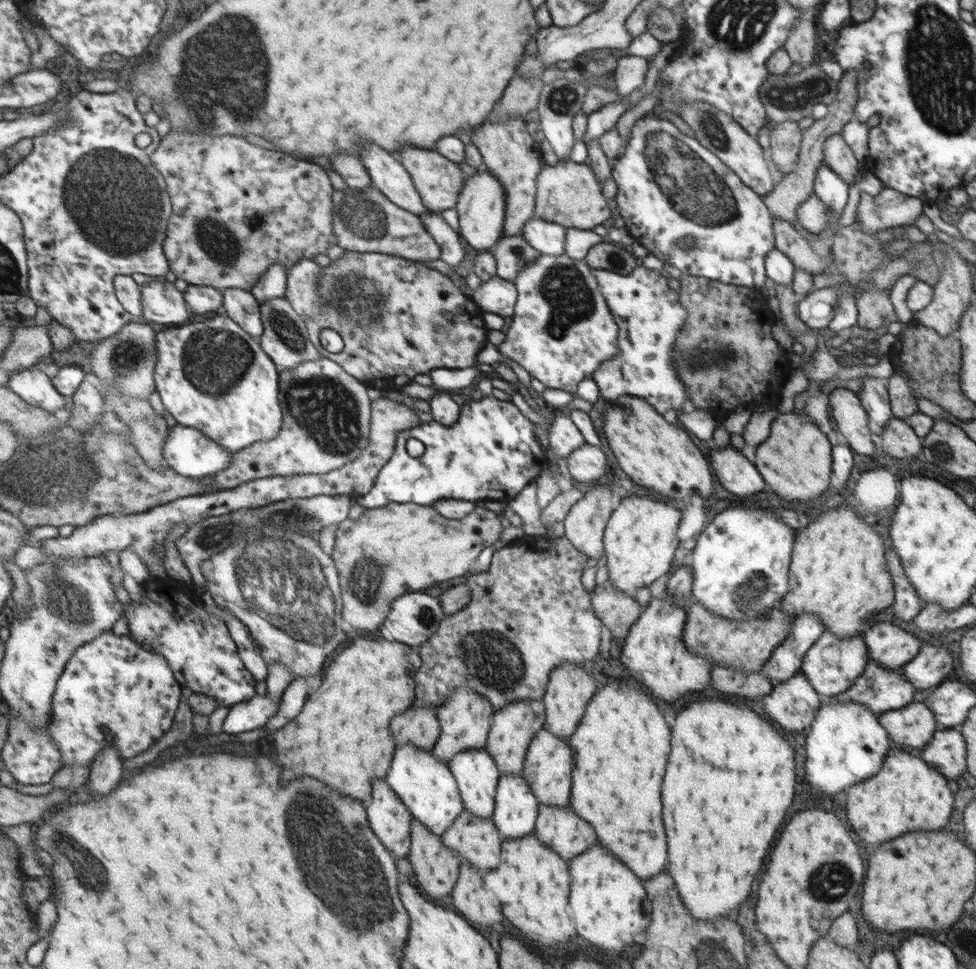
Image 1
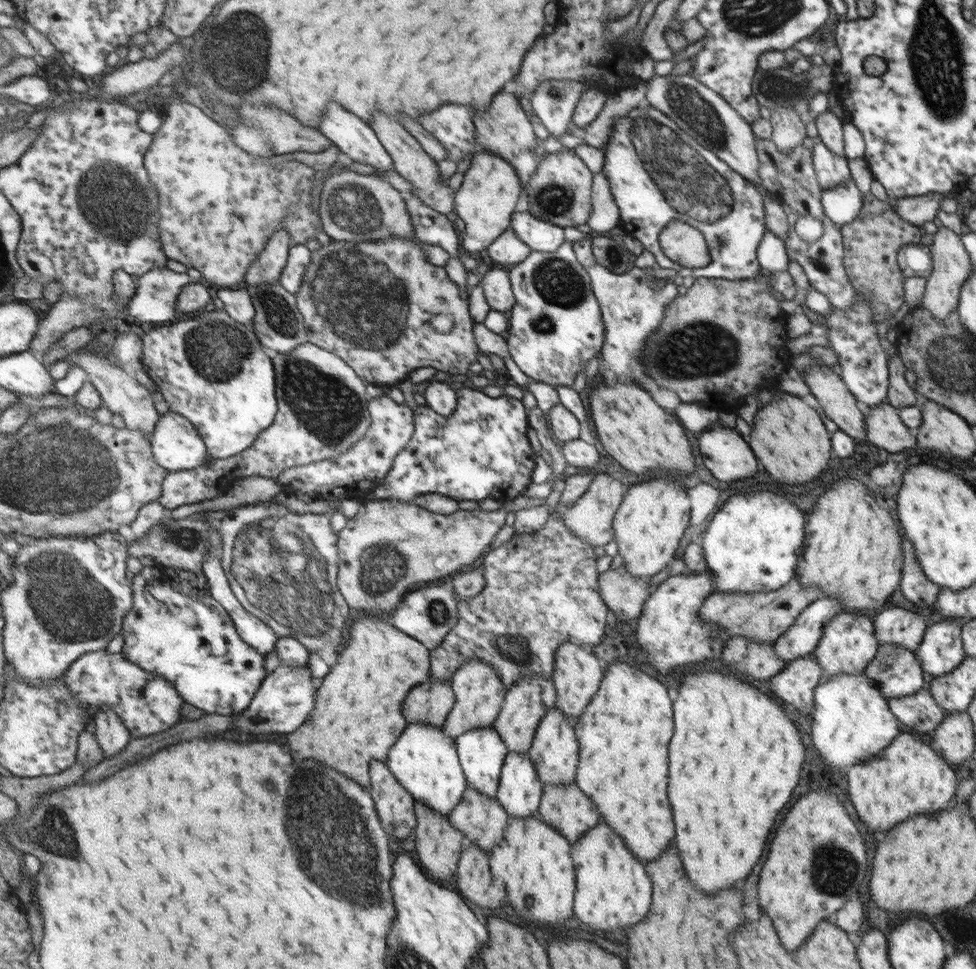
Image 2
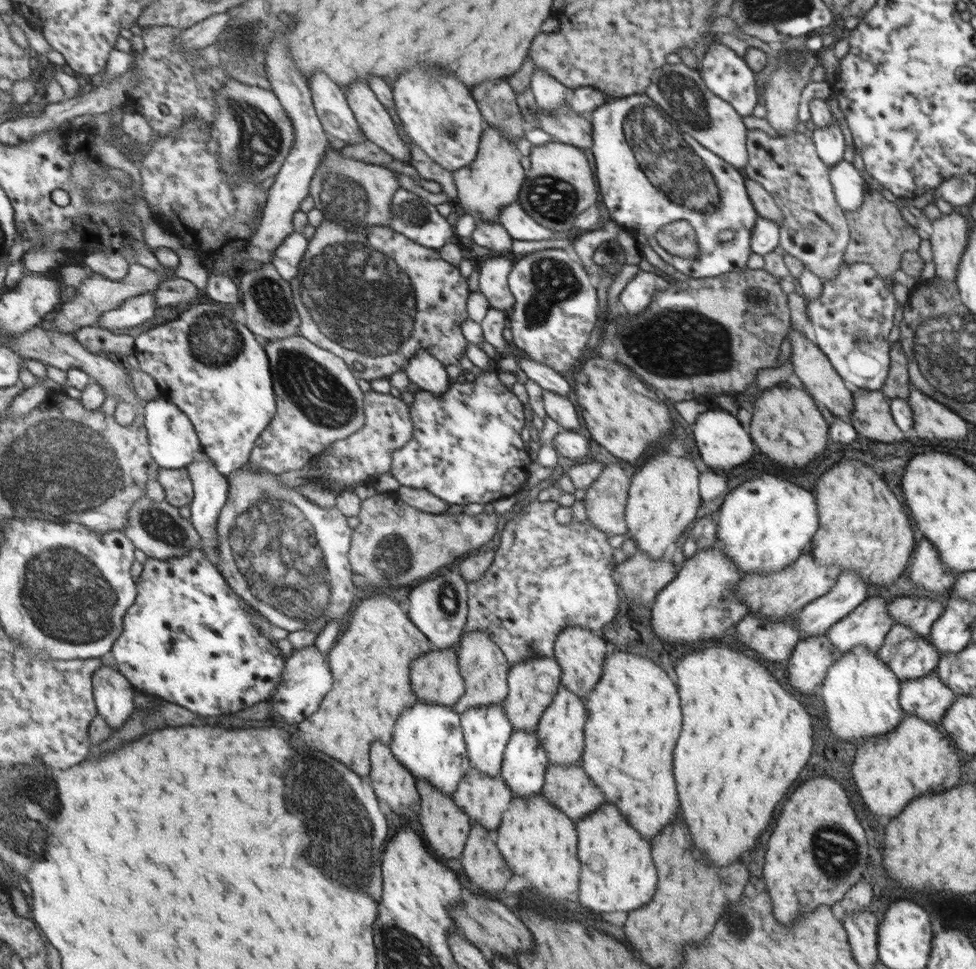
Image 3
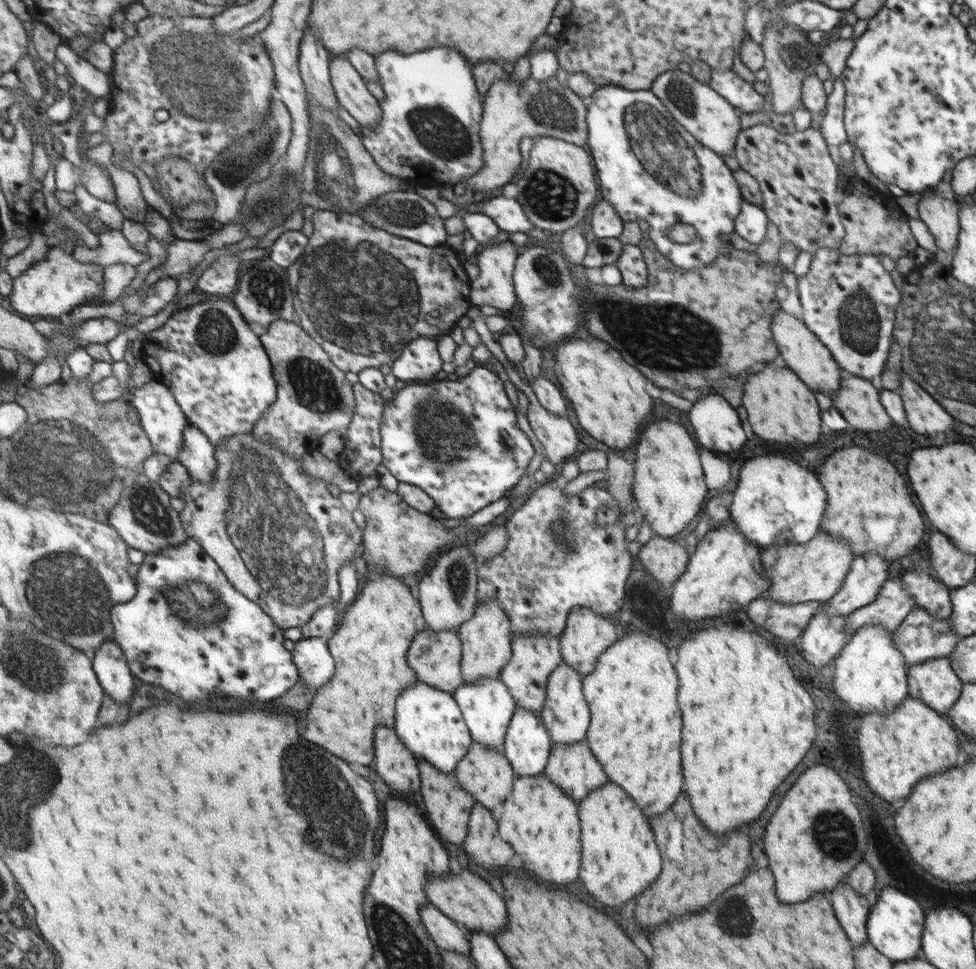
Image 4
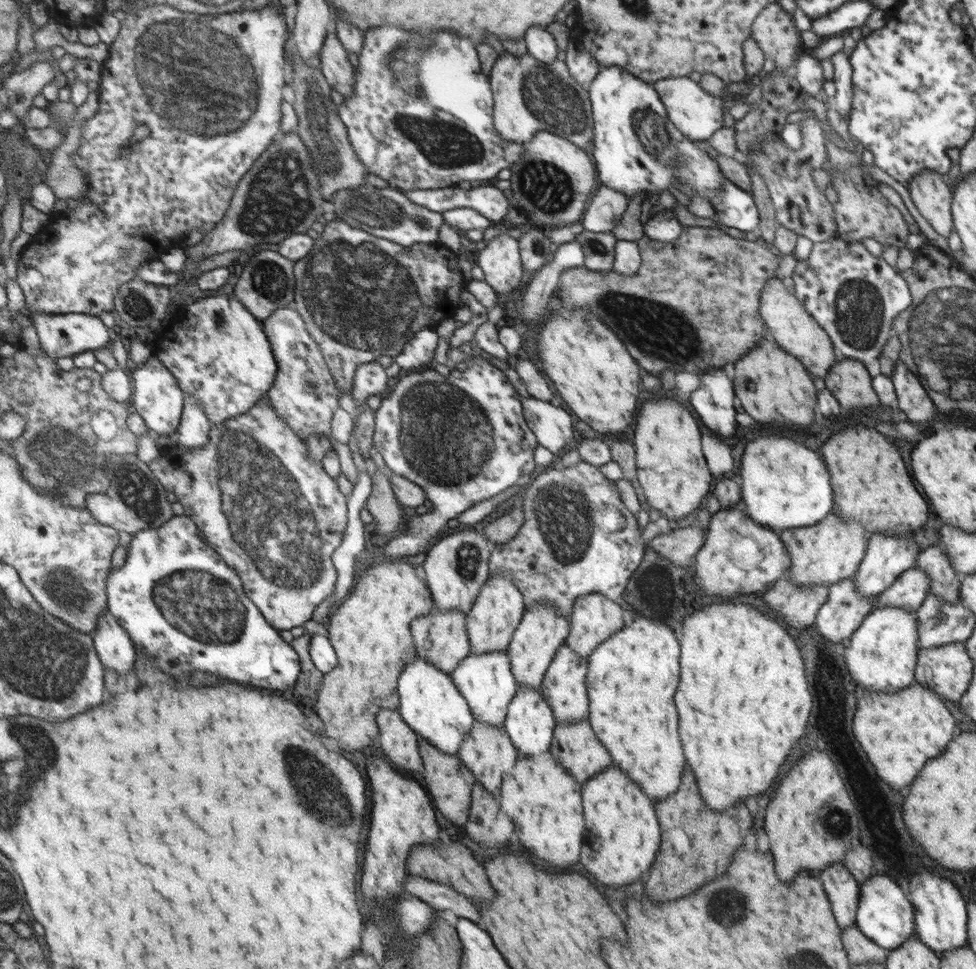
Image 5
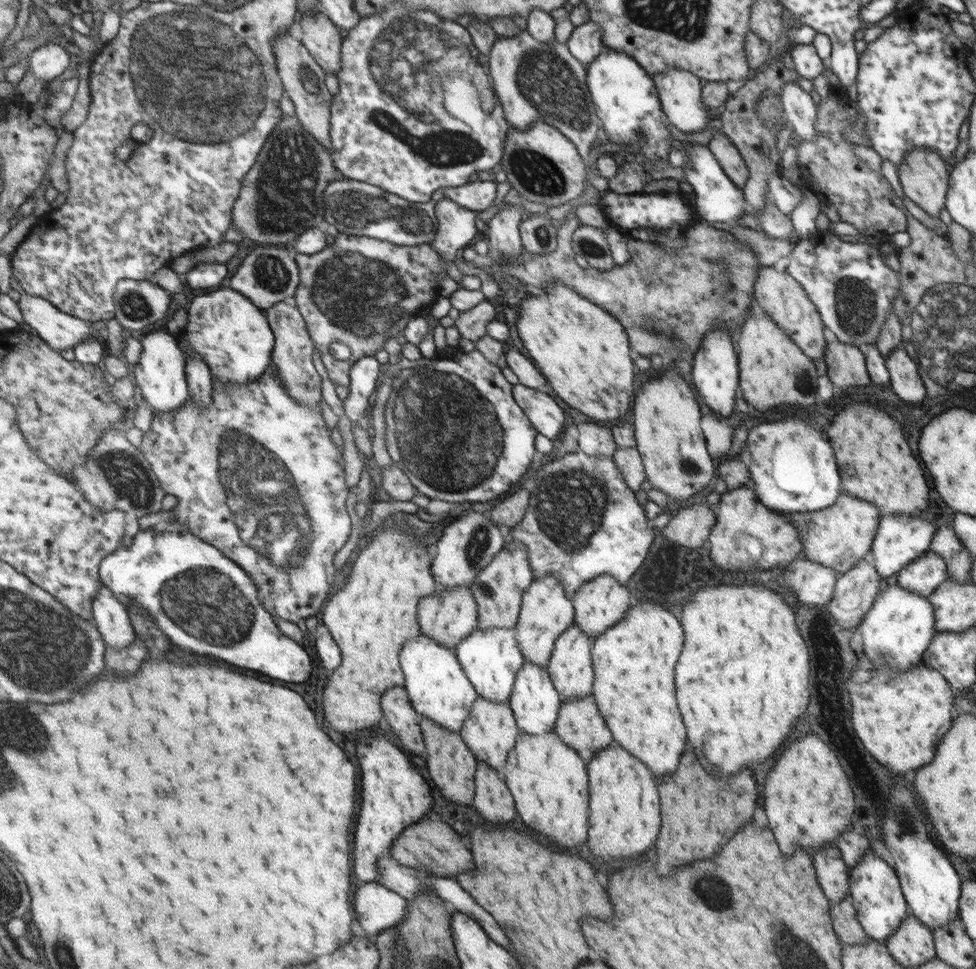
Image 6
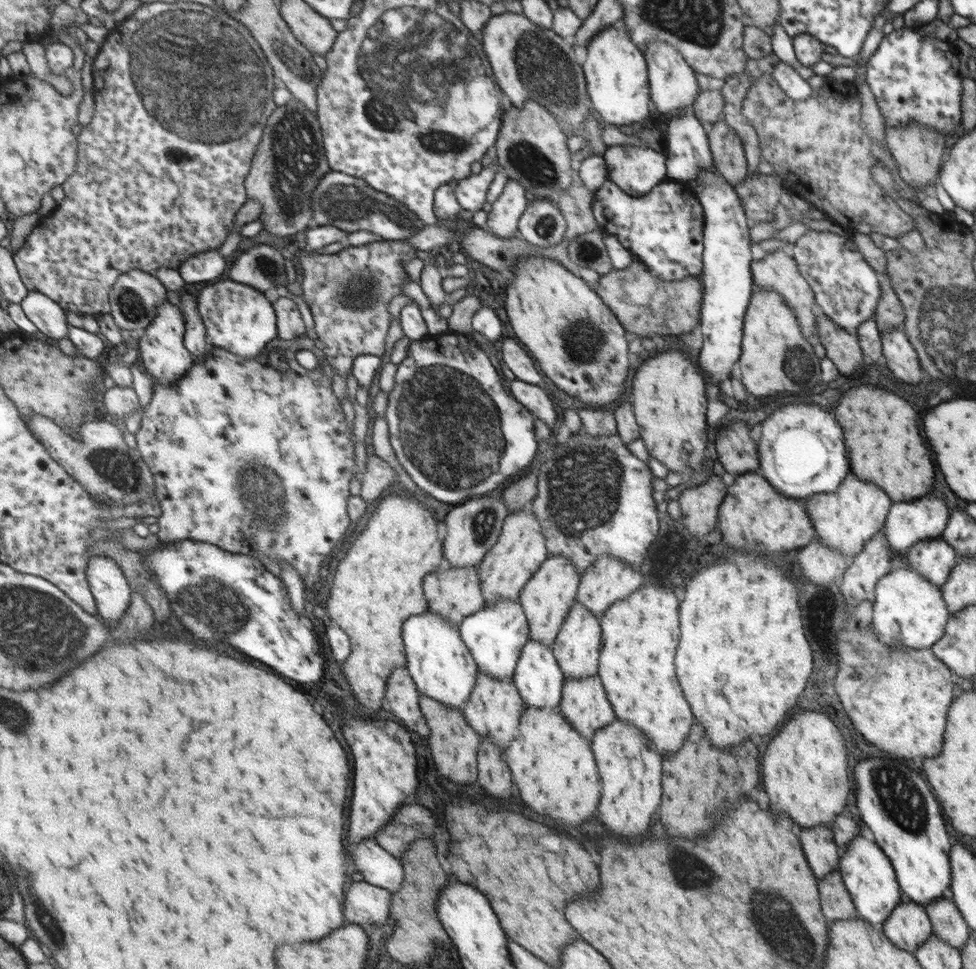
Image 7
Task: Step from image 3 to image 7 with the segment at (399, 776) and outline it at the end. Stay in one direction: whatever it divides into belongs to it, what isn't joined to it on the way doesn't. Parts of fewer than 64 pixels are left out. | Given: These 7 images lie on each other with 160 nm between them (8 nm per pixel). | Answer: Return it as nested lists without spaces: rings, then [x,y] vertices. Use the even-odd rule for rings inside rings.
[[[405,667],[396,668],[388,680],[386,699],[390,710],[401,720],[401,724],[409,730],[413,730],[419,736],[427,737],[430,734],[428,724],[417,706],[417,688],[410,673]]]

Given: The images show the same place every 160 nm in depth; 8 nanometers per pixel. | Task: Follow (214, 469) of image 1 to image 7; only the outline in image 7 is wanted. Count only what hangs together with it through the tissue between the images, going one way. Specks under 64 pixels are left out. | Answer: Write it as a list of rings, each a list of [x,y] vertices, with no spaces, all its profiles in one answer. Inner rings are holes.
[[[165,301],[158,306],[158,315],[153,322],[141,331],[140,342],[136,346],[139,361],[153,382],[160,385],[172,385],[191,371],[194,367],[193,354],[185,346],[186,317],[175,304]]]

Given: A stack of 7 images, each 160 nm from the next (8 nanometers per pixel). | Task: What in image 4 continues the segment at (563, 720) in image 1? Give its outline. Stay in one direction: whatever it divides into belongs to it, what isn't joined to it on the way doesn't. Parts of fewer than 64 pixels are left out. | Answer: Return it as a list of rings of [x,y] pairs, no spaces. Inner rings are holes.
[[[574,607],[560,634],[563,662],[583,676],[589,674],[601,652],[615,642],[613,624],[587,607]]]

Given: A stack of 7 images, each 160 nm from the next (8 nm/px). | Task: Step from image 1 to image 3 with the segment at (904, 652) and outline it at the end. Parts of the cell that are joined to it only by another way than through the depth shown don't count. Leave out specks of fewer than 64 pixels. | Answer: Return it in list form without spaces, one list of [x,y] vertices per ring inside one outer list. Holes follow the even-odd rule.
[[[900,596],[888,603],[889,618],[913,629],[922,637],[930,633],[933,622],[939,618],[942,607],[929,597]]]

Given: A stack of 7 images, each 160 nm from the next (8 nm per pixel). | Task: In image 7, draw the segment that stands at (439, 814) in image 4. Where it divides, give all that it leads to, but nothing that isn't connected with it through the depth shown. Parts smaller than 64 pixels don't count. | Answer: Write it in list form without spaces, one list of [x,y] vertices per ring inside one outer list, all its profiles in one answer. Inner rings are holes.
[[[419,695],[419,708],[430,729],[428,746],[438,774],[455,782],[456,786],[471,784],[478,776],[477,752],[481,746],[479,732],[464,719],[462,709],[448,707],[423,695]]]

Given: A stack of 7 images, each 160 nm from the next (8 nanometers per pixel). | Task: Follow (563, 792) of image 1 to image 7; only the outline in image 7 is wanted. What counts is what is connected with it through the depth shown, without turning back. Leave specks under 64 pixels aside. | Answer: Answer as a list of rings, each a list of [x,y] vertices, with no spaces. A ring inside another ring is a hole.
[[[579,602],[572,604],[549,646],[561,672],[574,679],[595,675],[598,671],[598,655],[601,651],[599,640],[602,640],[602,632],[599,632],[597,618],[587,609]]]

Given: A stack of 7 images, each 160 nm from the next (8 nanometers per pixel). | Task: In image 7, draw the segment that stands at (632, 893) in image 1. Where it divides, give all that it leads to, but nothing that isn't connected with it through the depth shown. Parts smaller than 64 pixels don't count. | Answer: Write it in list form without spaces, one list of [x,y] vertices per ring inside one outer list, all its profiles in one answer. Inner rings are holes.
[[[613,720],[591,737],[591,748],[599,756],[599,772],[603,772],[603,800],[599,800],[599,820],[617,836],[639,836],[661,800],[661,758],[645,736],[631,724]]]

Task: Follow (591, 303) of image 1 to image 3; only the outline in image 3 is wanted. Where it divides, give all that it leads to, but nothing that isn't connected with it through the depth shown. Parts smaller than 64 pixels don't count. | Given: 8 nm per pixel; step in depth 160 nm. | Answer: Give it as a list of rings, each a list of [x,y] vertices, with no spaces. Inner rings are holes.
[[[564,249],[532,251],[513,261],[507,282],[514,296],[511,317],[507,319],[513,339],[511,347],[521,356],[535,360],[559,375],[569,376],[571,368],[565,366],[581,362],[579,358],[583,356],[597,316],[595,288],[589,284],[581,264]]]

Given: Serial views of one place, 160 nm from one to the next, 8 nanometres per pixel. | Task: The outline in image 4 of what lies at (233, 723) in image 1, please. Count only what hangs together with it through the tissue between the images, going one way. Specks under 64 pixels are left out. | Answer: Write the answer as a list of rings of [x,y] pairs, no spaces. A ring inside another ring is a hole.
[[[324,637],[301,638],[294,647],[294,661],[298,664],[300,678],[307,686],[319,690],[321,686],[325,686],[333,674],[335,674],[335,657],[330,651],[330,646]]]

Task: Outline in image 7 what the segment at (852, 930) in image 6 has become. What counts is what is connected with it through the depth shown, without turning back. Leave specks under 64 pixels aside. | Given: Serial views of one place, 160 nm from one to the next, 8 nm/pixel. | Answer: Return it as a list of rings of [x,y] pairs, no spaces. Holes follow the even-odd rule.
[[[837,871],[818,882],[819,900],[823,900],[823,916],[827,920],[847,920],[858,918],[846,887]]]

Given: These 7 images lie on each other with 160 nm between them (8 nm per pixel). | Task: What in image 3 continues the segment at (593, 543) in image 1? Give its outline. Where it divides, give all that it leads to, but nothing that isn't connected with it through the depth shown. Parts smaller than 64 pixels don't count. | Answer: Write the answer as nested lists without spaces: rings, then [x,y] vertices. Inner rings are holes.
[[[608,464],[602,468],[599,477],[586,489],[585,497],[581,500],[586,508],[586,517],[605,535],[620,534],[625,536],[628,532],[624,510],[629,483],[630,472],[619,468],[618,464]]]

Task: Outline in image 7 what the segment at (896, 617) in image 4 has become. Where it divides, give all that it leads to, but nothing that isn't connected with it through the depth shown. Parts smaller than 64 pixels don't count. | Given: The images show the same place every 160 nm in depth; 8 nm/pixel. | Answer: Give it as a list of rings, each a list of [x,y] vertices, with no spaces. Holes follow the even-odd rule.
[[[941,538],[920,540],[905,555],[909,567],[939,587],[947,580],[958,558],[952,546]]]

